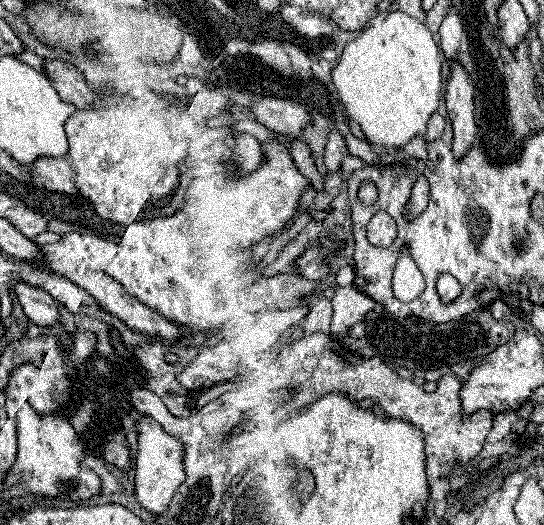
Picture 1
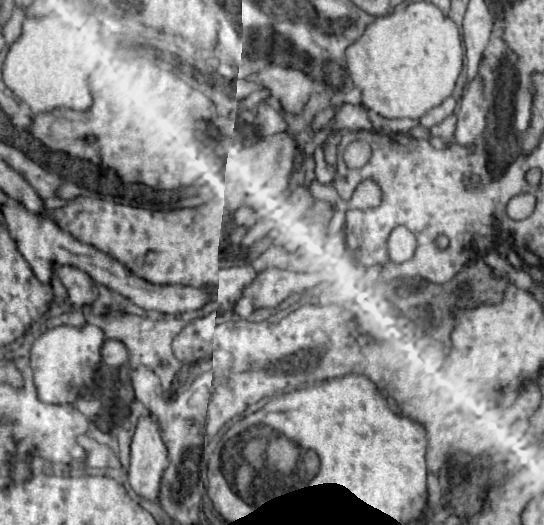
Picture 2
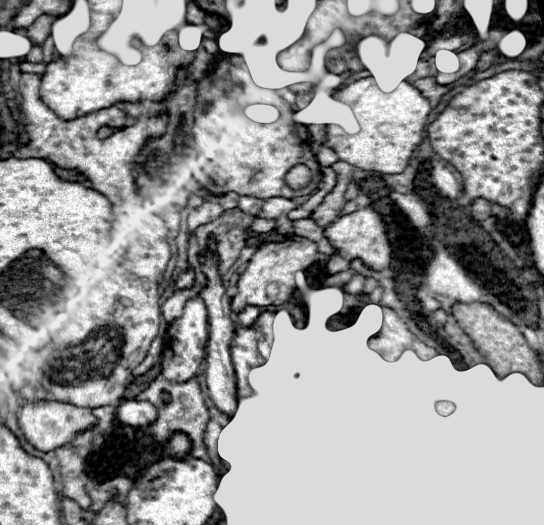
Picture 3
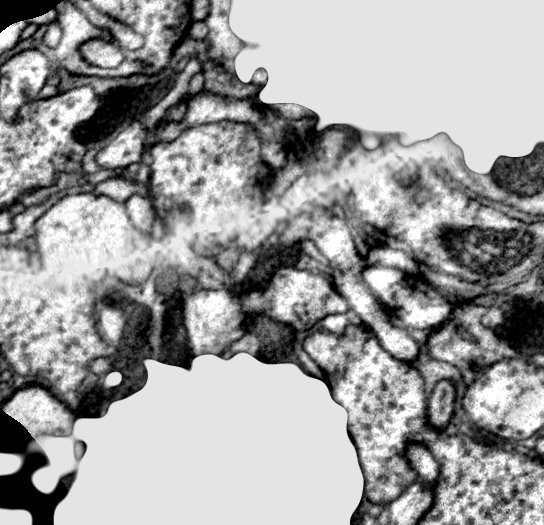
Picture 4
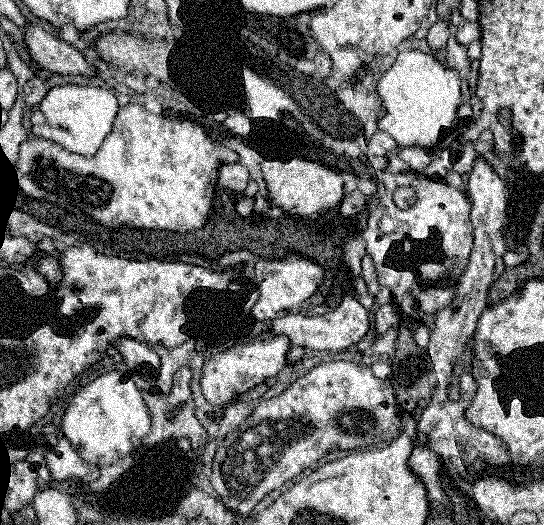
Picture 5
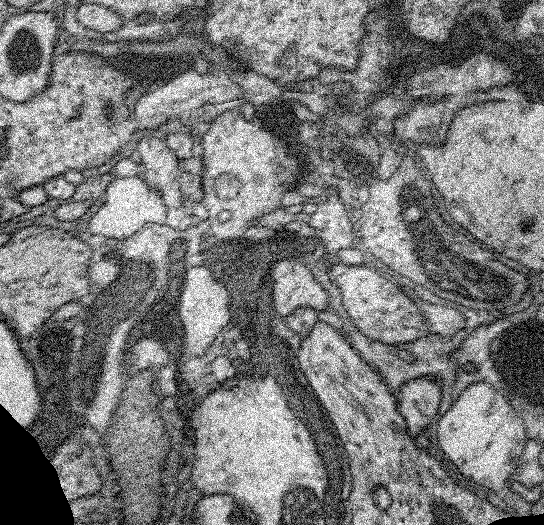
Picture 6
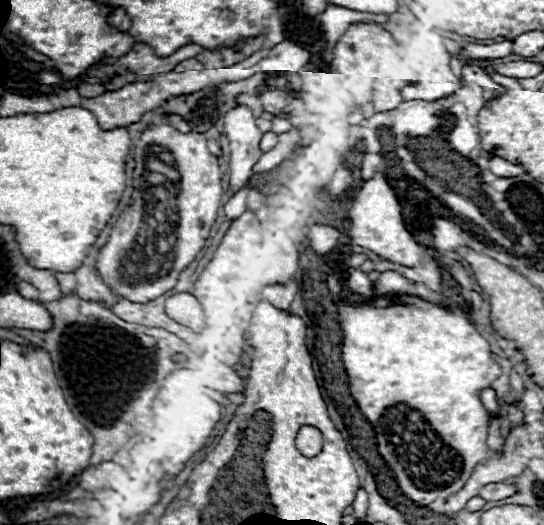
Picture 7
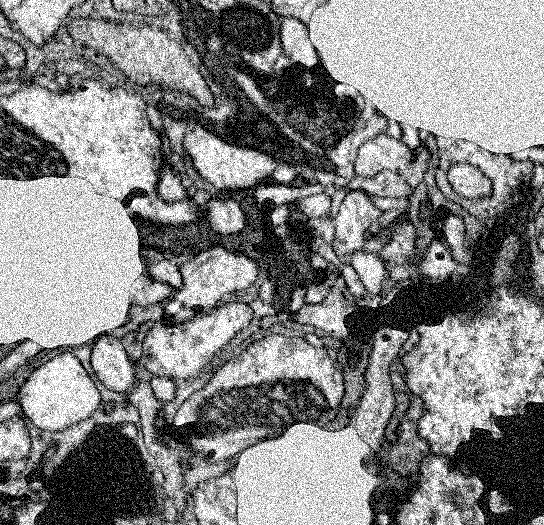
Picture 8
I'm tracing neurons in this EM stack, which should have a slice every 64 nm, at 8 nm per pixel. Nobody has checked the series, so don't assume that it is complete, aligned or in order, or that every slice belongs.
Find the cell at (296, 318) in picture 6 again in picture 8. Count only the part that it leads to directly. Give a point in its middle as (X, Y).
(166, 272)

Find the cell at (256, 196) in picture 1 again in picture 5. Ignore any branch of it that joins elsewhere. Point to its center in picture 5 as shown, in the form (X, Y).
(284, 285)

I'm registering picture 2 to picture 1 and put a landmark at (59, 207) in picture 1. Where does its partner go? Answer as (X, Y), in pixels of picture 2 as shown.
(78, 166)

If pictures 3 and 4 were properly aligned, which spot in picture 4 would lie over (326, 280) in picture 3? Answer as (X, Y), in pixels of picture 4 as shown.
(248, 340)

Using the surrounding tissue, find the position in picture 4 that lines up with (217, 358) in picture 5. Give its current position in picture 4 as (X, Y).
(409, 325)

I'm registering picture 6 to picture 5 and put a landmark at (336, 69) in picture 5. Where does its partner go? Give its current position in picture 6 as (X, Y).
(70, 301)

